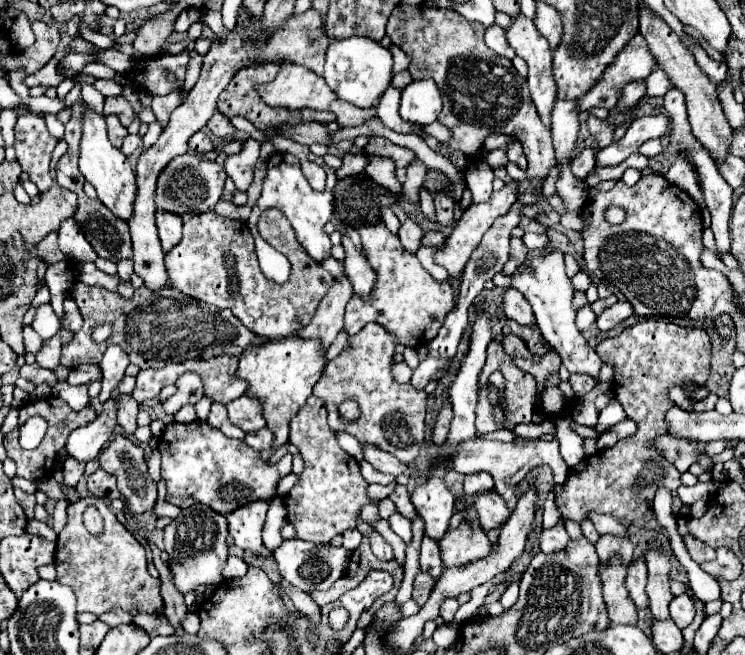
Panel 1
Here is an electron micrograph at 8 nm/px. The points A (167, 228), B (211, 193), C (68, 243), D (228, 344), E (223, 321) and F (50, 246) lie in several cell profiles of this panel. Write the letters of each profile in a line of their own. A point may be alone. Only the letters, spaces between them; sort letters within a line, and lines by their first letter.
A
B
C
D E
F

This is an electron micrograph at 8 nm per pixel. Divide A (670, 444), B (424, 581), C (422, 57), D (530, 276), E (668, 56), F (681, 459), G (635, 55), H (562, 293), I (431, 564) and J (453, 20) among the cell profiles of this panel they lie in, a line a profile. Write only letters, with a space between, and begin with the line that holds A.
A F
B
C J
D H
E
G
I

